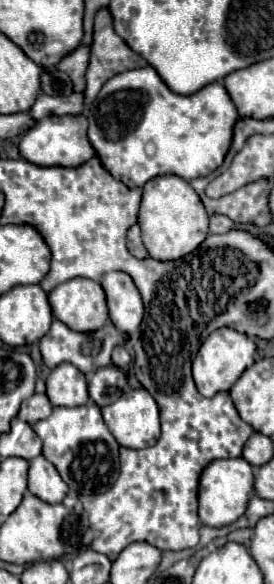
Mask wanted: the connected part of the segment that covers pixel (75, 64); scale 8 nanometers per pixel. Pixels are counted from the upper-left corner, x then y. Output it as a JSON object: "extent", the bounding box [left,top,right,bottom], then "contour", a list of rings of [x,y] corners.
{"extent":[45,46,89,92],"contour":[[[79,46],[77,50],[73,50],[71,54],[67,54],[59,64],[45,68],[45,71],[63,70],[65,74],[69,74],[69,78],[73,82],[73,92],[83,92],[87,62],[89,62],[89,48]]]}

